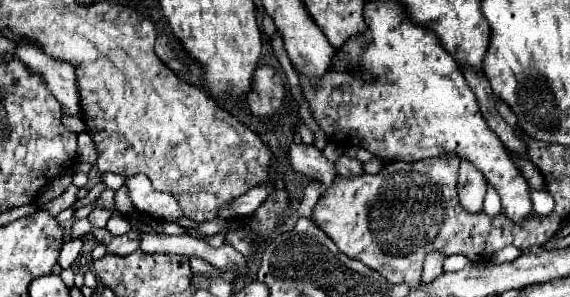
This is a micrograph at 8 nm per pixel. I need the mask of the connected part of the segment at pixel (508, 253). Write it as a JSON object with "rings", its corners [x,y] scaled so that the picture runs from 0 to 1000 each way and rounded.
{"rings":[[[893,828],[893,835],[882,835],[879,848],[872,848],[872,855],[865,862],[865,882],[868,882],[868,889],[879,889],[879,882],[896,882],[896,875],[904,875],[907,862],[914,862],[914,842],[907,842],[907,835]]]}

